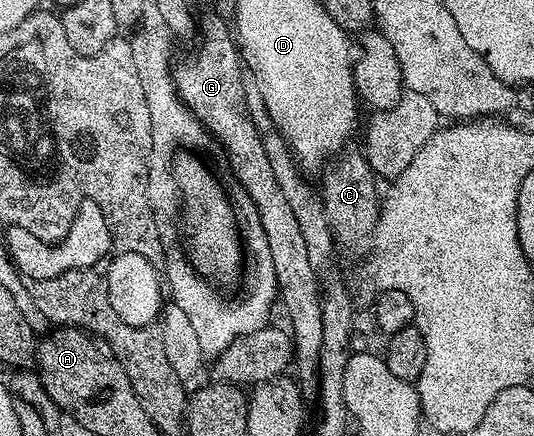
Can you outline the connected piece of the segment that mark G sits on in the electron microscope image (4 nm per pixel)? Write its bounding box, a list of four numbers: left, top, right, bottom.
[173,16,323,402]

